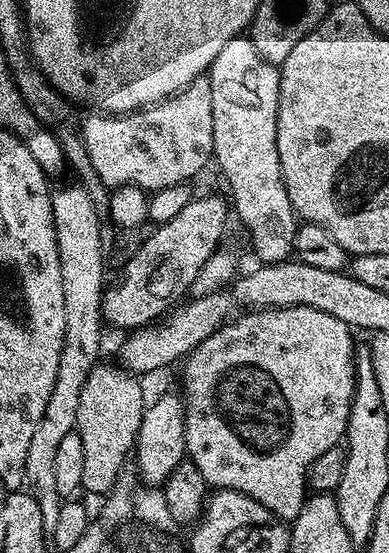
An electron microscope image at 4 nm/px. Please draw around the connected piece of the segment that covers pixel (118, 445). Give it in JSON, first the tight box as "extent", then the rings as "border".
{"extent":[75,362,145,497],"border":[[[100,362],[87,375],[75,413],[75,430],[81,437],[83,464],[82,490],[102,497],[113,489],[117,477],[124,474],[123,462],[128,461],[136,433],[145,410],[143,387],[136,376],[122,366]]]}

